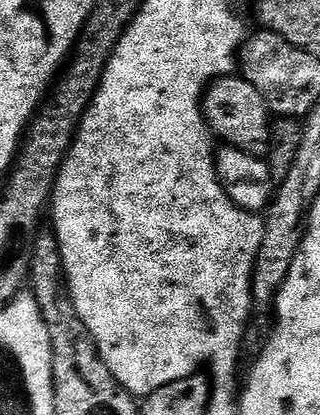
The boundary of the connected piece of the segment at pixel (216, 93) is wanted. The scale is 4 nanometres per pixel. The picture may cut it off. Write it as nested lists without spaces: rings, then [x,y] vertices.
[[[237,74],[224,75],[207,86],[201,96],[202,114],[206,117],[206,125],[215,136],[218,135],[227,147],[235,147],[244,153],[254,156],[265,156],[270,148],[270,125],[272,116],[266,107],[264,97],[248,85],[248,81]]]

